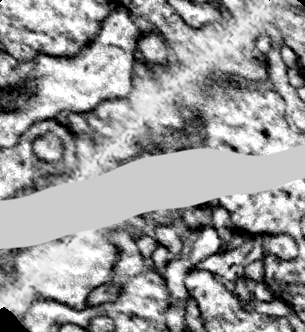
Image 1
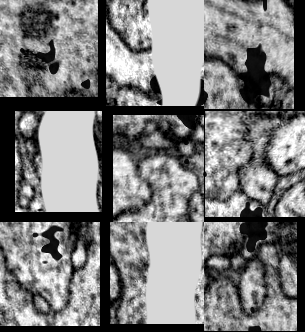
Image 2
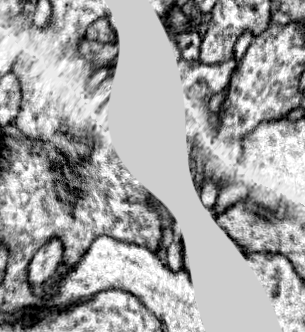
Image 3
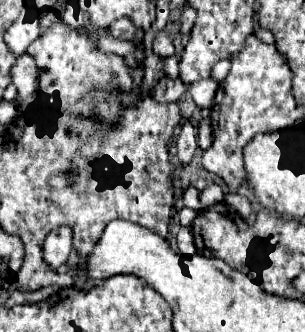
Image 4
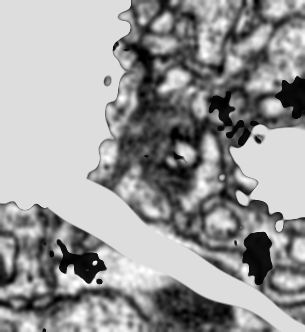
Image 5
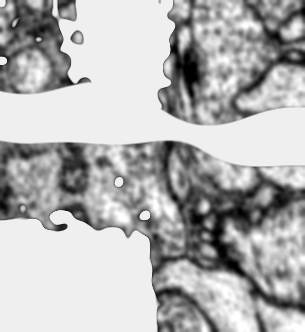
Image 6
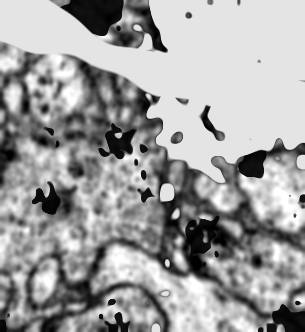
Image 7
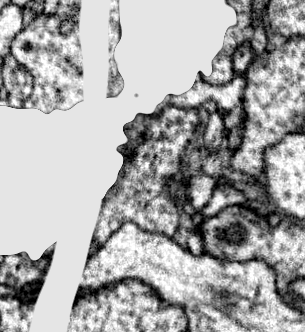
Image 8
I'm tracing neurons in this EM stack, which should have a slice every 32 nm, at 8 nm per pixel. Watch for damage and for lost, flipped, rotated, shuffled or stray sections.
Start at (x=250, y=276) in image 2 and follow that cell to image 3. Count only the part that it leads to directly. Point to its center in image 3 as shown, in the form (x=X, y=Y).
(x=44, y=263)

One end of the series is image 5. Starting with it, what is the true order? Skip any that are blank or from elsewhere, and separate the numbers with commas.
5, 1, 8, 3, 4, 7, 2, 6

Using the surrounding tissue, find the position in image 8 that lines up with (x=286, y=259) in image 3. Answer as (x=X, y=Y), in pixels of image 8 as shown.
(x=270, y=271)

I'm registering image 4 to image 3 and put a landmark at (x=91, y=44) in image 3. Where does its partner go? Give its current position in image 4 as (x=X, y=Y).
(x=117, y=41)

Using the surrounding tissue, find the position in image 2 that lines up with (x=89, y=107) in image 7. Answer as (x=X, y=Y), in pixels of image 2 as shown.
(x=253, y=129)

